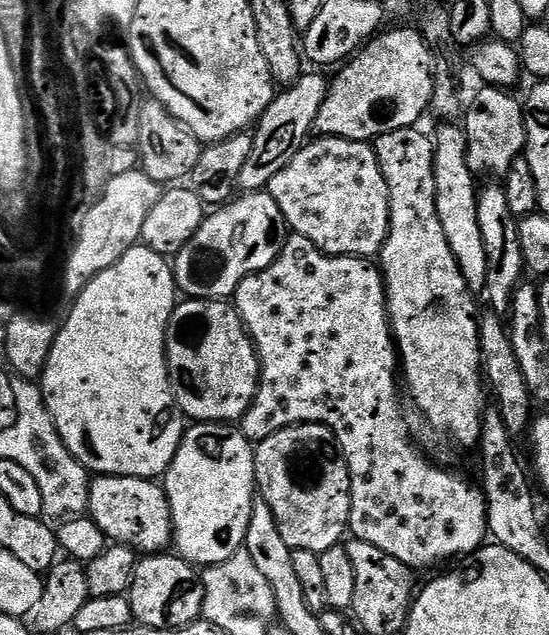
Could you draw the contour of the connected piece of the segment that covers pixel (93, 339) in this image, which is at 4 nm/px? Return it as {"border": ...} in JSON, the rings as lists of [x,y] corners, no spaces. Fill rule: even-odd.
{"border":[[[137,244],[130,248],[130,252],[126,252],[126,256],[122,256],[122,260],[118,260],[110,268],[106,268],[84,285],[84,289],[76,295],[71,303],[72,311],[69,312],[64,326],[62,322],[59,327],[54,344],[50,348],[50,356],[46,360],[46,368],[38,385],[40,393],[44,395],[44,406],[50,412],[52,422],[56,425],[58,436],[64,441],[68,451],[93,475],[113,474],[123,478],[156,480],[168,470],[168,466],[178,452],[180,442],[184,439],[186,419],[180,413],[180,405],[176,402],[176,395],[172,393],[172,382],[168,379],[168,355],[166,353],[170,316],[177,305],[176,276],[169,259],[165,255],[154,252],[148,246]]]}

